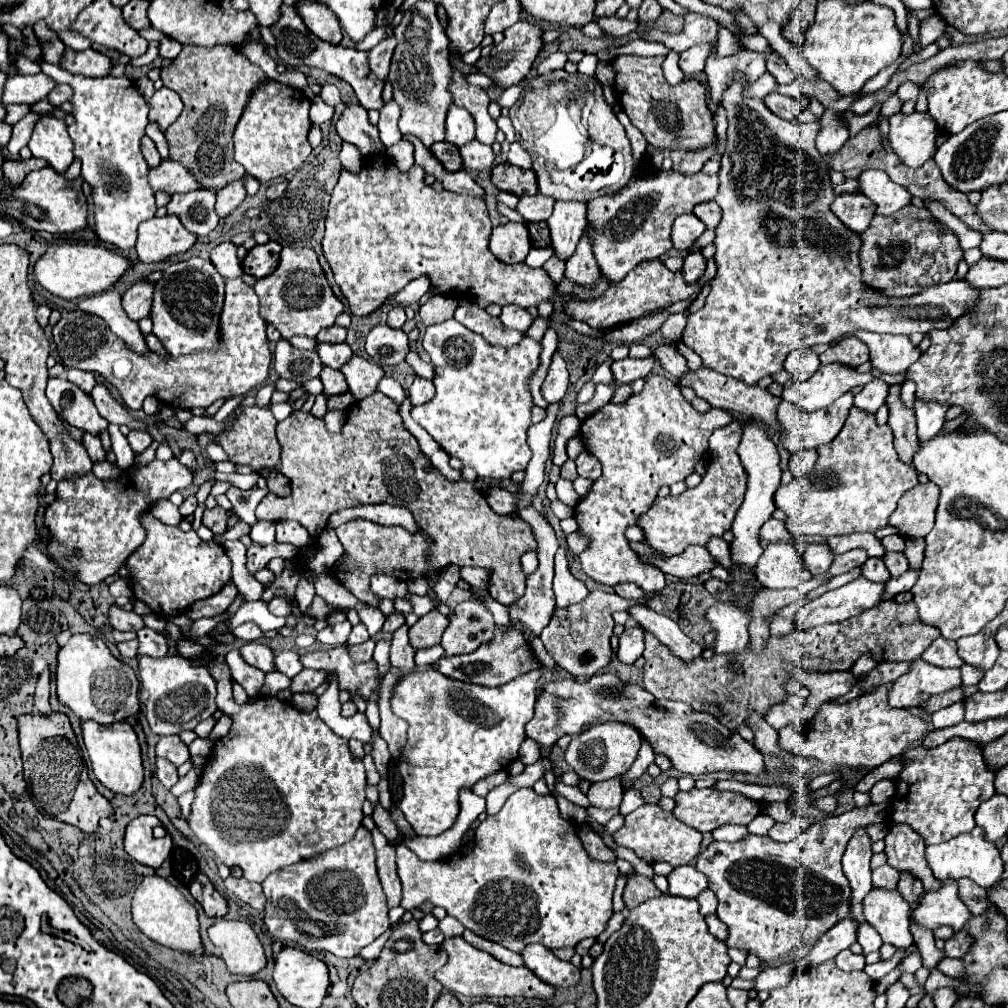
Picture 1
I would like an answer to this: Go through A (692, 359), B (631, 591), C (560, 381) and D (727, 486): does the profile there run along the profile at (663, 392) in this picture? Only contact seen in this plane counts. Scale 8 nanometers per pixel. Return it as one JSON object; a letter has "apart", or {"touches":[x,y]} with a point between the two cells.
{"A":"apart","B":{"touches":[633,582]},"C":"apart","D":{"touches":[716,429]}}

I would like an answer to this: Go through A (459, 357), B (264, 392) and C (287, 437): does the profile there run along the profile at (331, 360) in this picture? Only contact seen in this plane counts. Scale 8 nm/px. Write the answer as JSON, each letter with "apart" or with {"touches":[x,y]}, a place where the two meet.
{"A":"apart","B":"apart","C":"apart"}

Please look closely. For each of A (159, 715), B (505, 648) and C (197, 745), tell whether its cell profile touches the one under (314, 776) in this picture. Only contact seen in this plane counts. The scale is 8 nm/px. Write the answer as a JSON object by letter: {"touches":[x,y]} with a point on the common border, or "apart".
{"A":{"touches":[211,676]},"B":"apart","C":{"touches":[211,751]}}

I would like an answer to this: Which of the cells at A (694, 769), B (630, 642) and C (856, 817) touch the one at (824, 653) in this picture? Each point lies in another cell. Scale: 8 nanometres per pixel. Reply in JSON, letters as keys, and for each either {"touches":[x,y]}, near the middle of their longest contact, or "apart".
{"A":{"touches":[690,707]},"B":{"touches":[643,642]},"C":"apart"}

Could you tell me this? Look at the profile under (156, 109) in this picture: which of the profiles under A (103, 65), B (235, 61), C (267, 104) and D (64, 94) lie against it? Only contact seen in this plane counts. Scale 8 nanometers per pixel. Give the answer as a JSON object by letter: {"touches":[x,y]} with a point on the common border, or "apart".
{"A":"apart","B":{"touches":[182,105]},"C":"apart","D":"apart"}

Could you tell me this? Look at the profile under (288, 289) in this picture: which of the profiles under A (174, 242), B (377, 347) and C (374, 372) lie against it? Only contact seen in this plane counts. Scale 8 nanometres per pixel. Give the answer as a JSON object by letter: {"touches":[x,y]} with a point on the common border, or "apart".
{"A":"apart","B":"apart","C":"apart"}

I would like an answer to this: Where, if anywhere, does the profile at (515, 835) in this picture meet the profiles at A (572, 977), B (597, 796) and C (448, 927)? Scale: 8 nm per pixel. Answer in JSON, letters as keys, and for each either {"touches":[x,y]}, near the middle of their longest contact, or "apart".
{"A":{"touches":[540,943]},"B":"apart","C":{"touches":[458,920]}}

